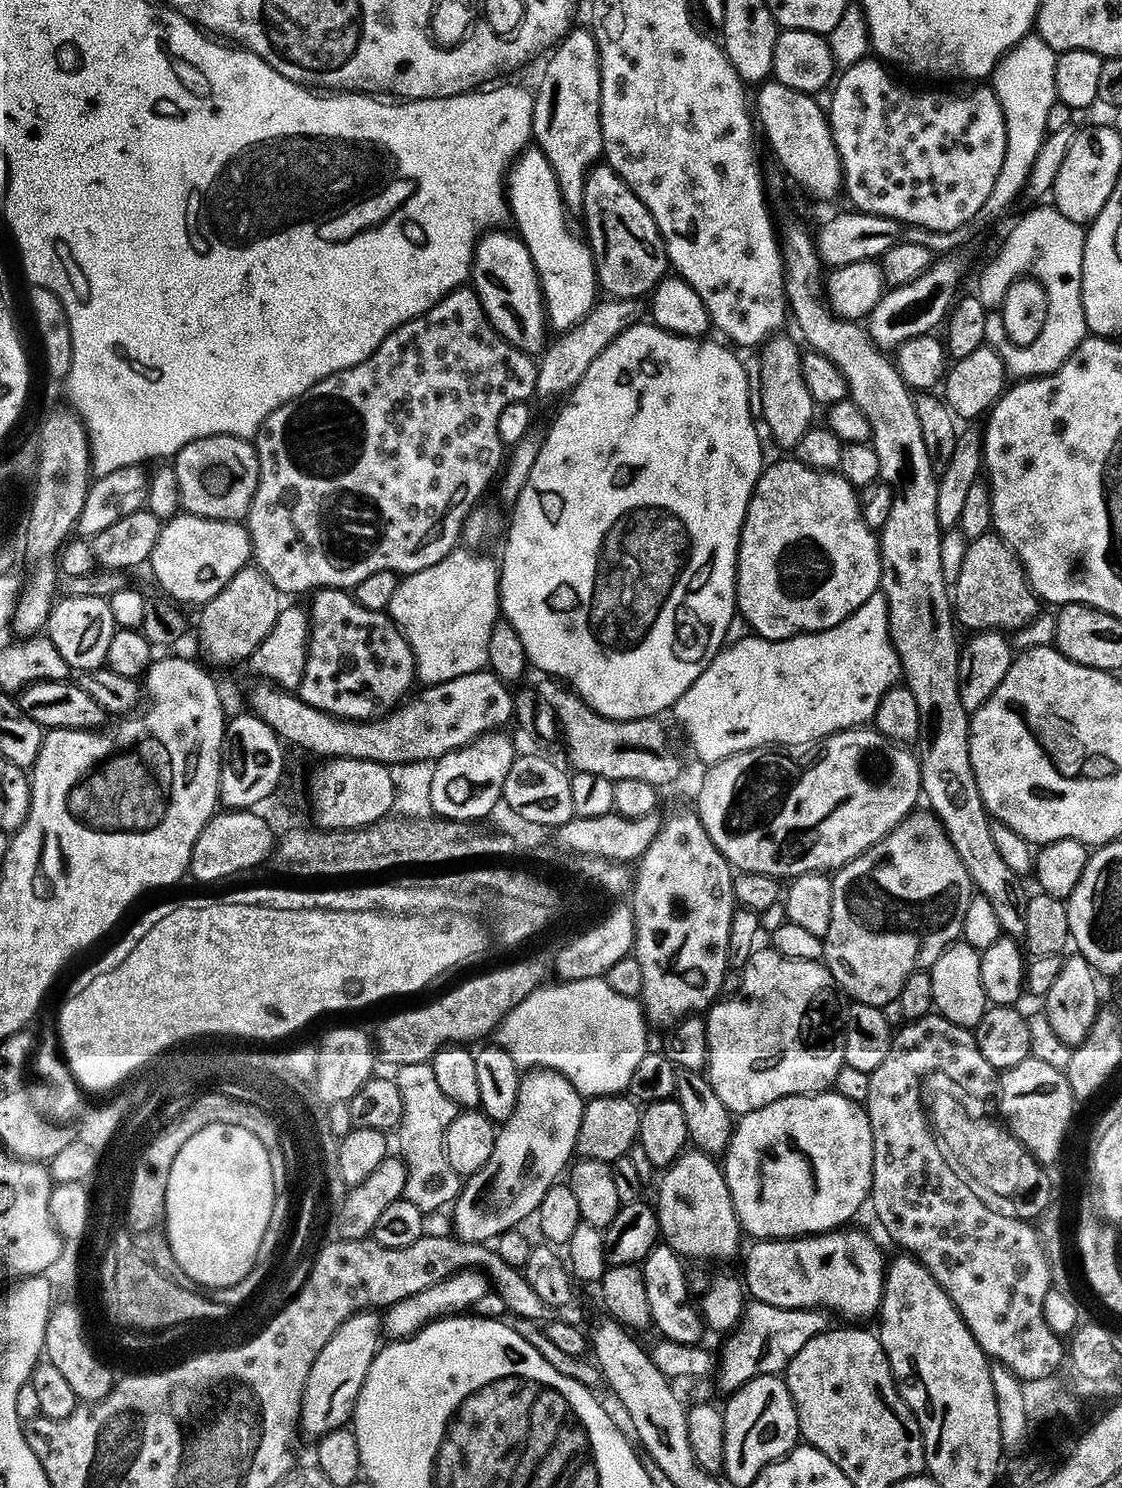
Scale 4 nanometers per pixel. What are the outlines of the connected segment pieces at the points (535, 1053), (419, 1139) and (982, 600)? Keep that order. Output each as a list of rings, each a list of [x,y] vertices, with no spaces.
[[[601,978],[598,980],[583,980],[582,982],[556,982],[553,988],[549,986],[541,986],[537,992],[531,992],[526,998],[526,1002],[522,1002],[517,1006],[509,1016],[505,1017],[502,1024],[498,1028],[499,1047],[506,1049],[514,1058],[514,1062],[518,1062],[521,1070],[547,1070],[549,1072],[557,1072],[562,1074],[571,1084],[578,1090],[583,1090],[588,1094],[604,1094],[609,1091],[607,1080],[612,1079],[614,1083],[623,1085],[626,1080],[626,1073],[635,1068],[636,1064],[642,1058],[646,1058],[646,1054],[650,1050],[648,1044],[648,1031],[650,1025],[644,1015],[644,1005],[639,999],[631,1000],[622,994],[614,994],[614,990],[608,984],[607,979]]]
[[[431,1063],[401,1065],[397,1072],[394,1079],[402,1095],[403,1122],[397,1129],[396,1138],[401,1159],[408,1170],[404,1197],[430,1216],[432,1212],[451,1207],[463,1191],[463,1179],[445,1158],[445,1135],[460,1110],[439,1089]]]
[[[995,534],[971,541],[960,564],[960,577],[954,580],[954,615],[973,633],[1003,632],[1013,634],[1032,624],[1042,609],[1042,601],[1028,585],[1024,565],[1012,547]]]

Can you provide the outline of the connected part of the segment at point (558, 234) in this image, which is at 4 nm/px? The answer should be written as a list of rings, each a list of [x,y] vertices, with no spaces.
[[[521,152],[508,173],[506,199],[514,224],[516,220],[515,231],[530,250],[540,275],[549,325],[563,334],[581,324],[598,303],[596,260],[585,237],[581,233],[579,236],[568,221],[570,209],[564,204],[554,170],[543,152]]]

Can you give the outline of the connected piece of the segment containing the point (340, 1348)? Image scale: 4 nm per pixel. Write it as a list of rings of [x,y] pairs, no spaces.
[[[369,1310],[367,1312],[358,1312],[350,1317],[344,1325],[326,1342],[326,1350],[318,1354],[314,1362],[314,1370],[310,1370],[308,1379],[308,1389],[304,1392],[304,1405],[300,1407],[299,1427],[308,1436],[319,1438],[330,1434],[334,1430],[345,1427],[353,1419],[356,1411],[356,1403],[362,1394],[362,1386],[370,1374],[370,1366],[376,1361],[376,1355],[379,1354],[382,1347],[382,1316],[379,1311]]]

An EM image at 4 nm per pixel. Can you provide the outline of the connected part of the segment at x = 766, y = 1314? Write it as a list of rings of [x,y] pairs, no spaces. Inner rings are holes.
[[[755,1302],[749,1303],[744,1310],[744,1318],[735,1332],[727,1337],[724,1353],[718,1356],[718,1376],[720,1388],[727,1394],[735,1394],[741,1388],[757,1380],[760,1376],[780,1376],[787,1373],[790,1362],[814,1338],[829,1331],[829,1317],[823,1311],[803,1308],[786,1310]],[[825,1316],[825,1317],[824,1317]]]

